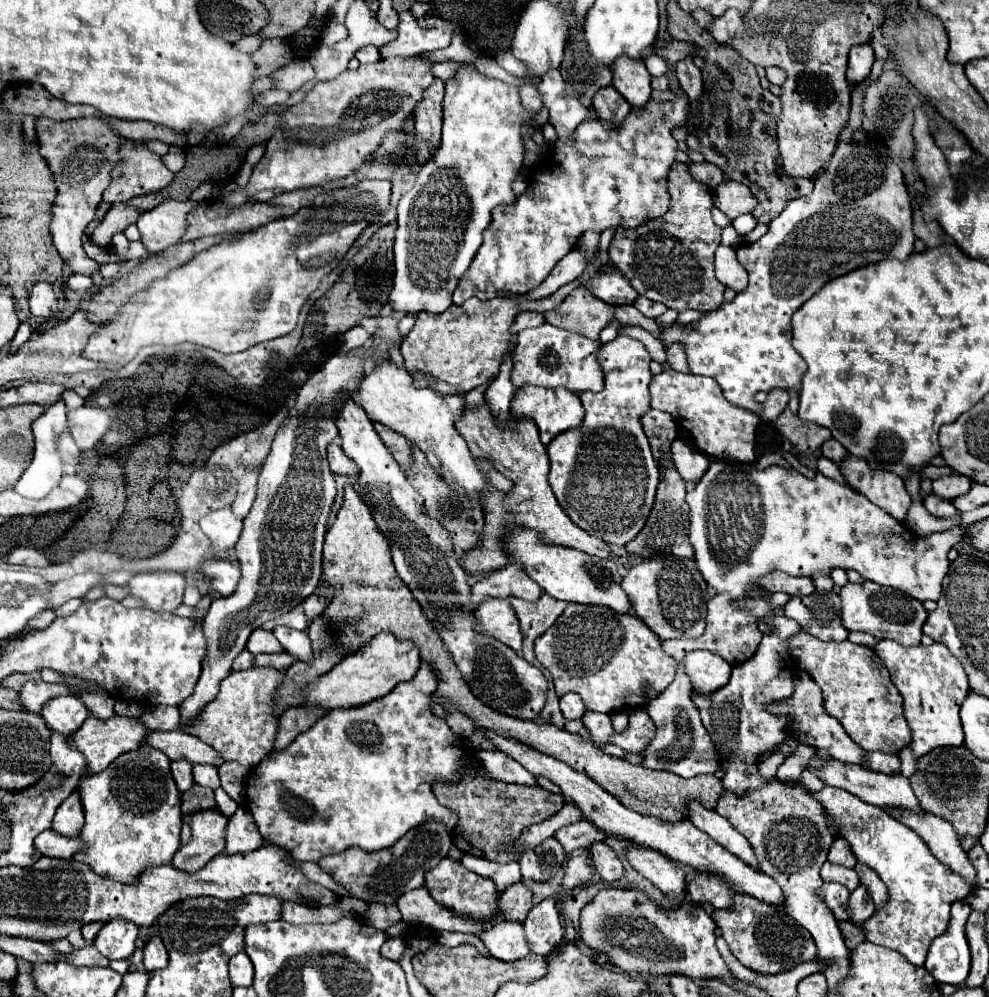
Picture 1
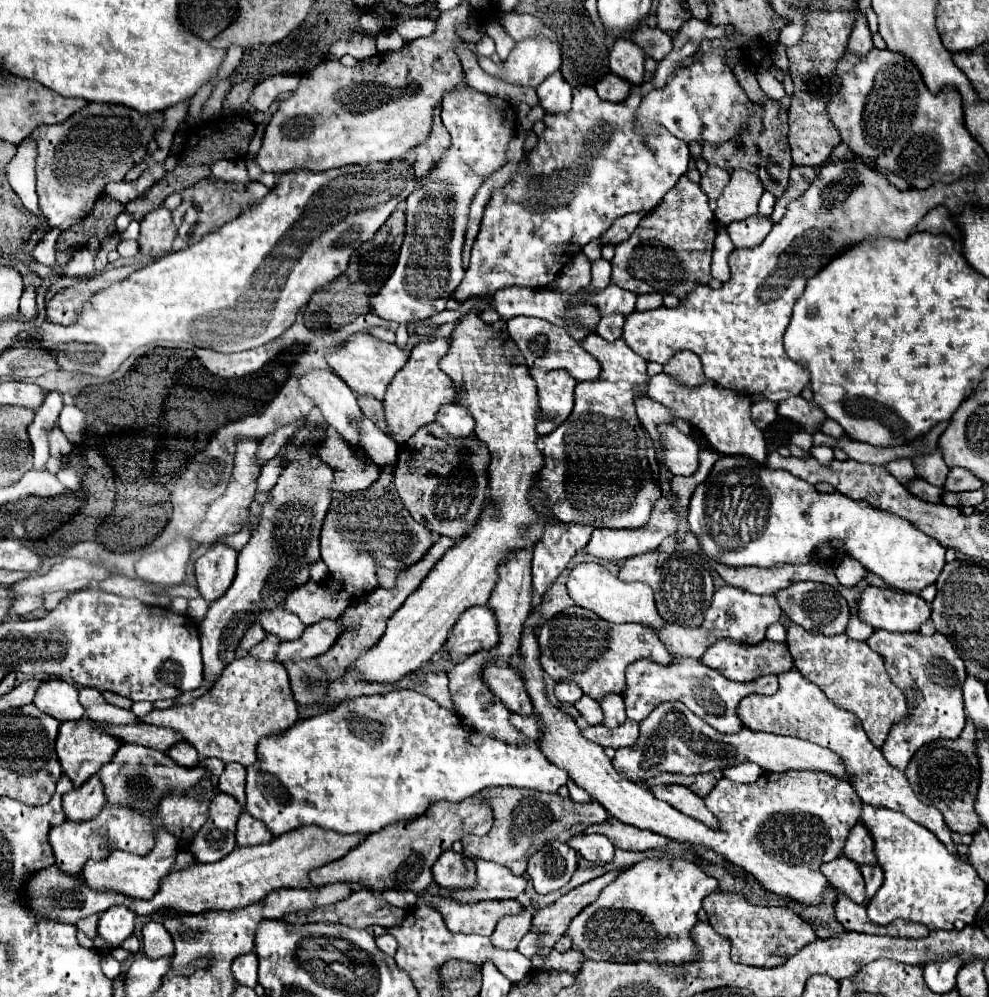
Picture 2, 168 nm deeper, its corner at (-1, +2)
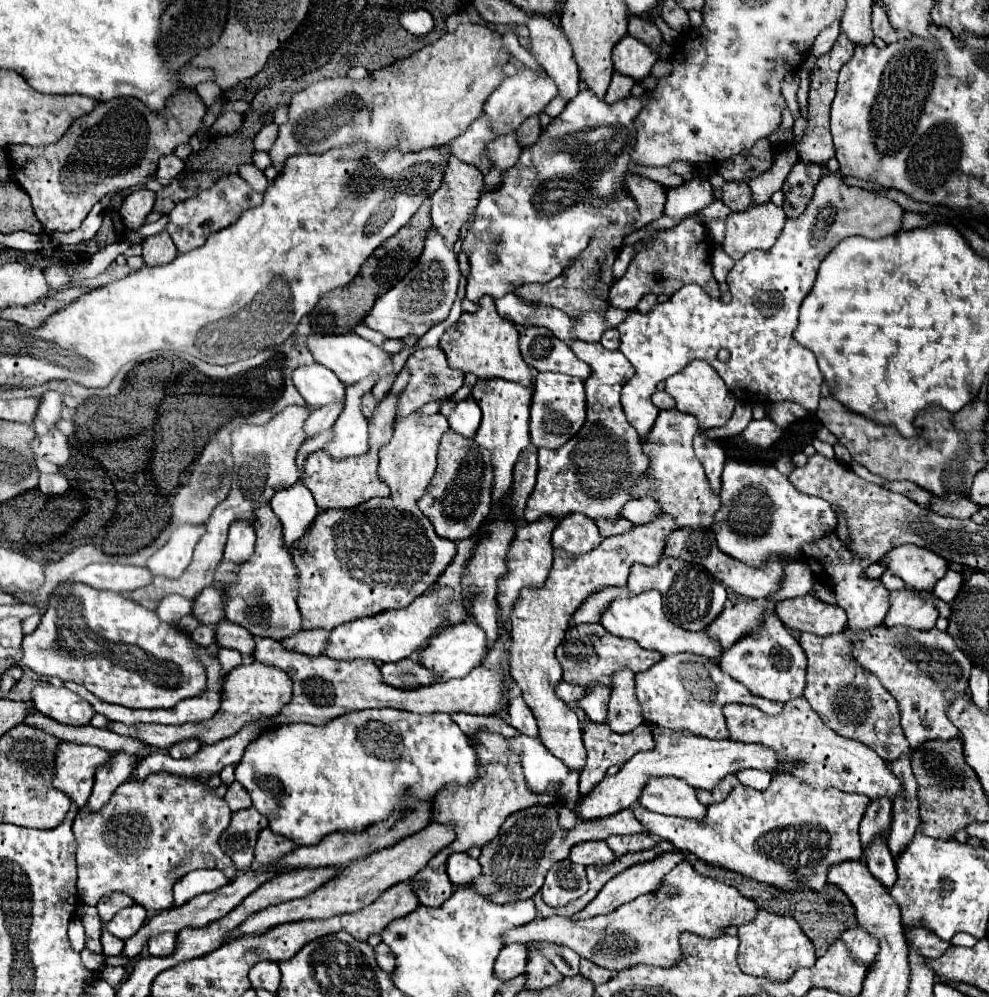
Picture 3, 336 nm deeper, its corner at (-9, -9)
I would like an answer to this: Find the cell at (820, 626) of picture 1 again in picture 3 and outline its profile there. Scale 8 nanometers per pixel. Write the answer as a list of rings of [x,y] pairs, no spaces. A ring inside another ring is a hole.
[[[802,595],[794,599],[780,601],[776,605],[776,615],[794,631],[808,631],[816,635],[842,633],[846,627],[846,613],[836,605],[826,605],[814,595]]]

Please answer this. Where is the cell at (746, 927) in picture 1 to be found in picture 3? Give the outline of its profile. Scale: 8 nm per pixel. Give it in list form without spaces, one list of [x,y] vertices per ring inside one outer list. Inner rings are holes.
[[[762,909],[750,925],[738,927],[738,939],[738,965],[748,975],[766,977],[768,981],[788,981],[798,969],[816,963],[812,941],[798,929],[798,923],[792,917],[774,915]]]

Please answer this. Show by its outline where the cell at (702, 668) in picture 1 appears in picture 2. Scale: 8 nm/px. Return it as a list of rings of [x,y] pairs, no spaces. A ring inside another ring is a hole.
[[[762,640],[758,646],[734,646],[734,642],[716,642],[714,646],[710,646],[704,652],[700,662],[712,670],[718,670],[728,680],[738,680],[738,682],[752,680],[762,674],[776,674],[778,676],[778,674],[792,668],[792,658],[790,658],[790,652],[786,650],[786,644],[768,642],[768,640]]]

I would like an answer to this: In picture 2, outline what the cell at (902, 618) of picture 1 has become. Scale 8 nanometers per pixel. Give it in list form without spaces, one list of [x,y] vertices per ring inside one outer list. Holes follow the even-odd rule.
[[[866,586],[856,602],[856,616],[870,624],[876,630],[888,630],[888,632],[918,632],[922,622],[930,618],[930,606],[916,594],[906,594],[898,592],[892,588],[876,588],[876,586]]]

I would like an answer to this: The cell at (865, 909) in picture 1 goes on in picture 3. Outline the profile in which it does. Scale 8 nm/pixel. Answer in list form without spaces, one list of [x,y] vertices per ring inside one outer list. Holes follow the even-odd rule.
[[[880,837],[874,839],[872,845],[868,845],[868,849],[864,849],[864,857],[866,857],[866,865],[872,871],[872,875],[882,881],[888,889],[896,883],[896,865],[894,865],[894,857],[888,851],[886,841],[882,841]]]

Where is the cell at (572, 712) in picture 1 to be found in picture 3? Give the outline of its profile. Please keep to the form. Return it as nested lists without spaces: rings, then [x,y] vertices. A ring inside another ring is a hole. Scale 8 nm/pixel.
[[[560,681],[560,683],[556,685],[556,695],[558,695],[562,701],[566,701],[568,705],[572,705],[572,703],[580,701],[580,697],[584,697],[584,689],[582,689],[580,685],[572,685],[572,683],[568,683],[568,681]]]

